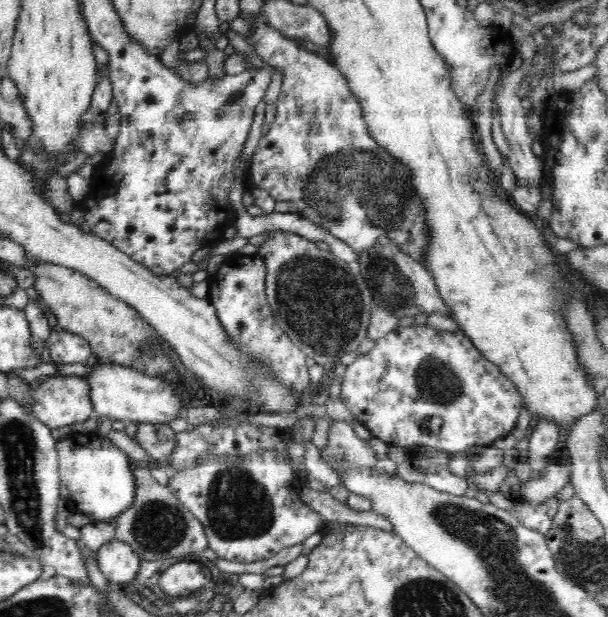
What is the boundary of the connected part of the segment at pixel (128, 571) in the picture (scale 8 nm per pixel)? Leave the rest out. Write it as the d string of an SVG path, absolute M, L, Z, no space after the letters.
M114 539L111 543L103 544L97 557L98 567L112 587L133 581L139 572L141 557L122 541Z

